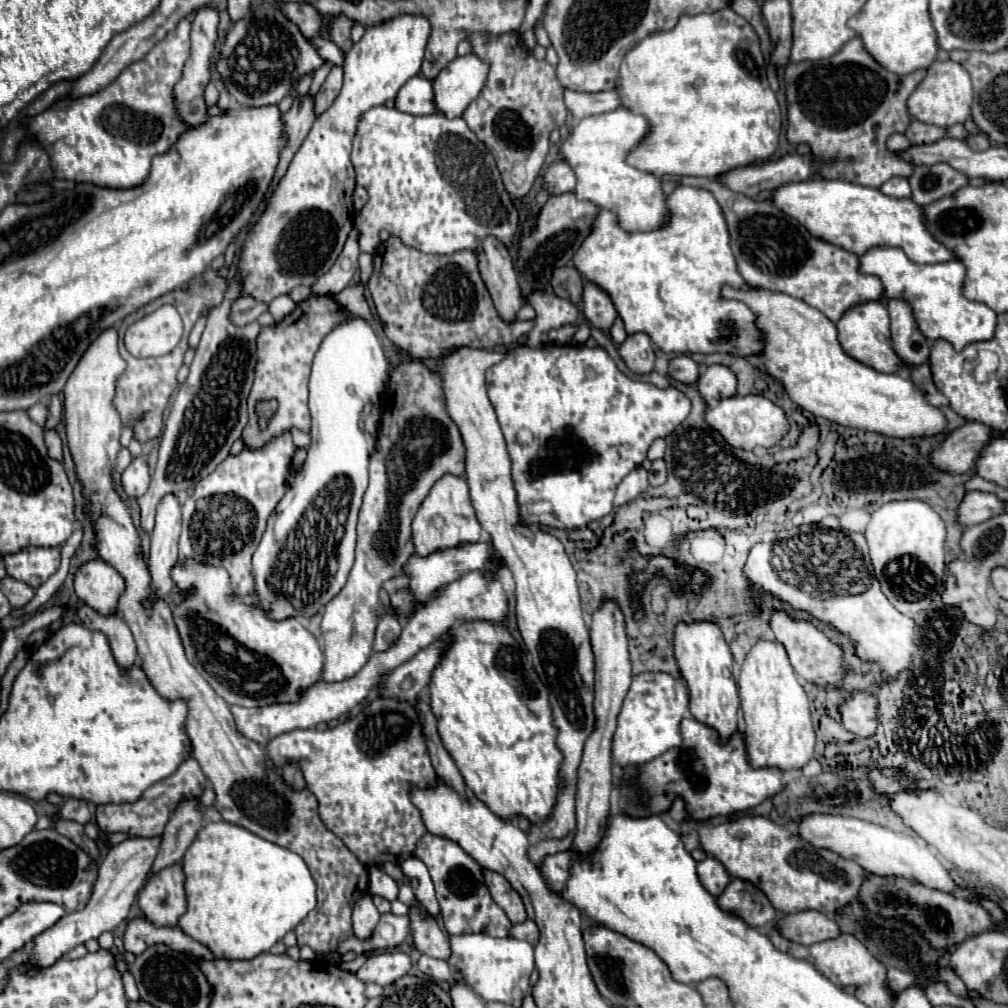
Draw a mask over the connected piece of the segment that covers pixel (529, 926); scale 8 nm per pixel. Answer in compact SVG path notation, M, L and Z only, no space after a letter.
M527 920L523 924L515 924L511 930L511 936L517 940L527 940L529 944L537 944L539 942L539 928L533 920Z

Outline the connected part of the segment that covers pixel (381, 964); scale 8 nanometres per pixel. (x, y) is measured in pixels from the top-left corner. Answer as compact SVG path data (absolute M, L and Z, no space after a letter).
M383 952L383 954L371 954L365 964L355 972L359 980L365 984L373 982L379 986L393 984L397 978L405 976L411 968L411 958L403 952Z

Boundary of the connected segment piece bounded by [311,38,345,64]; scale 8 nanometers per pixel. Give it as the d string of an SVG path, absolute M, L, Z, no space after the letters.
M315 38L311 42L317 46L317 52L323 60L331 60L333 64L343 64L343 60L345 60L343 50L339 46L335 46L329 38Z

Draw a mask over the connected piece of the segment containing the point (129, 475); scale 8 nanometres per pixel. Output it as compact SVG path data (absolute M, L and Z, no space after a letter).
M143 456L133 458L131 464L127 466L127 470L121 476L125 494L133 496L133 498L139 498L139 496L143 496L147 492L149 480L151 480L151 470L149 470L149 464L147 464L147 460Z

